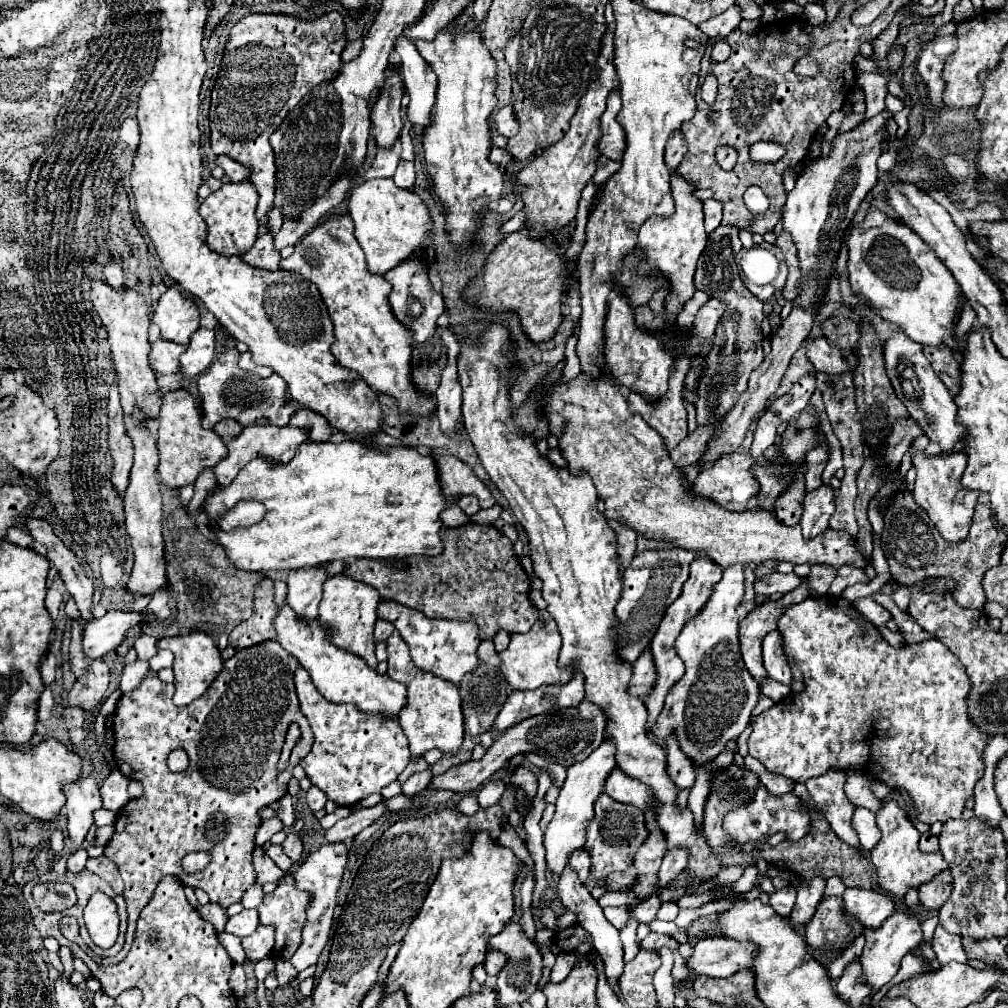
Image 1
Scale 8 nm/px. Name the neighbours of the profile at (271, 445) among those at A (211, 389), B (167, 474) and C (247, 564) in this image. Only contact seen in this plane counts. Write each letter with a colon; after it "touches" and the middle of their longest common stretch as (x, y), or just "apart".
A: touches (275, 424)
B: touches (224, 456)
C: touches (263, 458)

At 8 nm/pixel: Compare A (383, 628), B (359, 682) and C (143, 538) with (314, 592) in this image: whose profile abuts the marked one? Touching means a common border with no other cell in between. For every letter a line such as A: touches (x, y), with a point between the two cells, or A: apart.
A: apart
B: touches (298, 614)
C: apart

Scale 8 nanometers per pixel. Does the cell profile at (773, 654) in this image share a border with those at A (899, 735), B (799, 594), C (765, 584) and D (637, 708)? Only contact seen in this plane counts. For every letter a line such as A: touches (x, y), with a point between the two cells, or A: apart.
A: touches (782, 644)
B: touches (762, 651)
C: apart
D: apart

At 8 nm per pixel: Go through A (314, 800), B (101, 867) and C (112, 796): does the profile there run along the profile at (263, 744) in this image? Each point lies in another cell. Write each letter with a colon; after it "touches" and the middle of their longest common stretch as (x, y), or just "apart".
A: apart
B: touches (118, 869)
C: touches (125, 775)

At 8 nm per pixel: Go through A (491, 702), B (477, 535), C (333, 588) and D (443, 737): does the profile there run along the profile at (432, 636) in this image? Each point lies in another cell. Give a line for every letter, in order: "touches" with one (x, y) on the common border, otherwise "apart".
A: touches (468, 672)
B: touches (434, 618)
C: touches (376, 610)
D: touches (417, 665)

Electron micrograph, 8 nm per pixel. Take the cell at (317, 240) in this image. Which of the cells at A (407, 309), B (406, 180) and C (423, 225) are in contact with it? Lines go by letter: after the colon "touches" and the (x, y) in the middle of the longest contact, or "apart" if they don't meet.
A: touches (393, 313)
B: apart
C: touches (361, 248)

